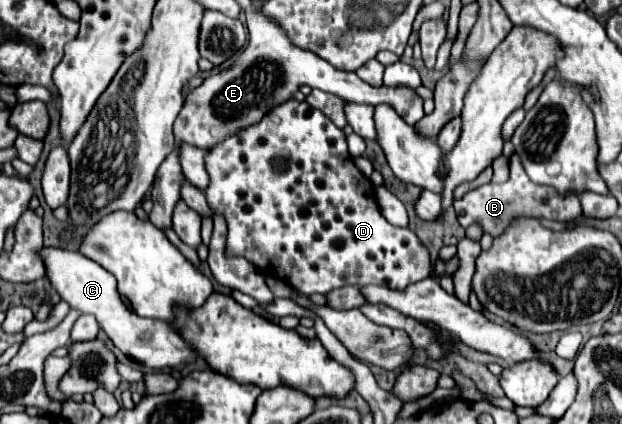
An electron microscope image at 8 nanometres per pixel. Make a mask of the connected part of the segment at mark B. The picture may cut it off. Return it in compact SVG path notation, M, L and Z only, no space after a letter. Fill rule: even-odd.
M513 153L509 159L509 167L511 167L511 175L505 183L491 183L491 185L483 185L477 187L473 191L469 191L463 199L455 201L455 213L459 219L461 227L469 227L469 225L481 225L483 233L489 233L493 239L499 237L515 219L519 217L529 217L529 219L553 219L553 221L573 221L575 217L581 215L581 203L573 193L561 195L557 189L551 189L551 185L537 185L533 183L525 171L523 171L523 163L521 159Z

